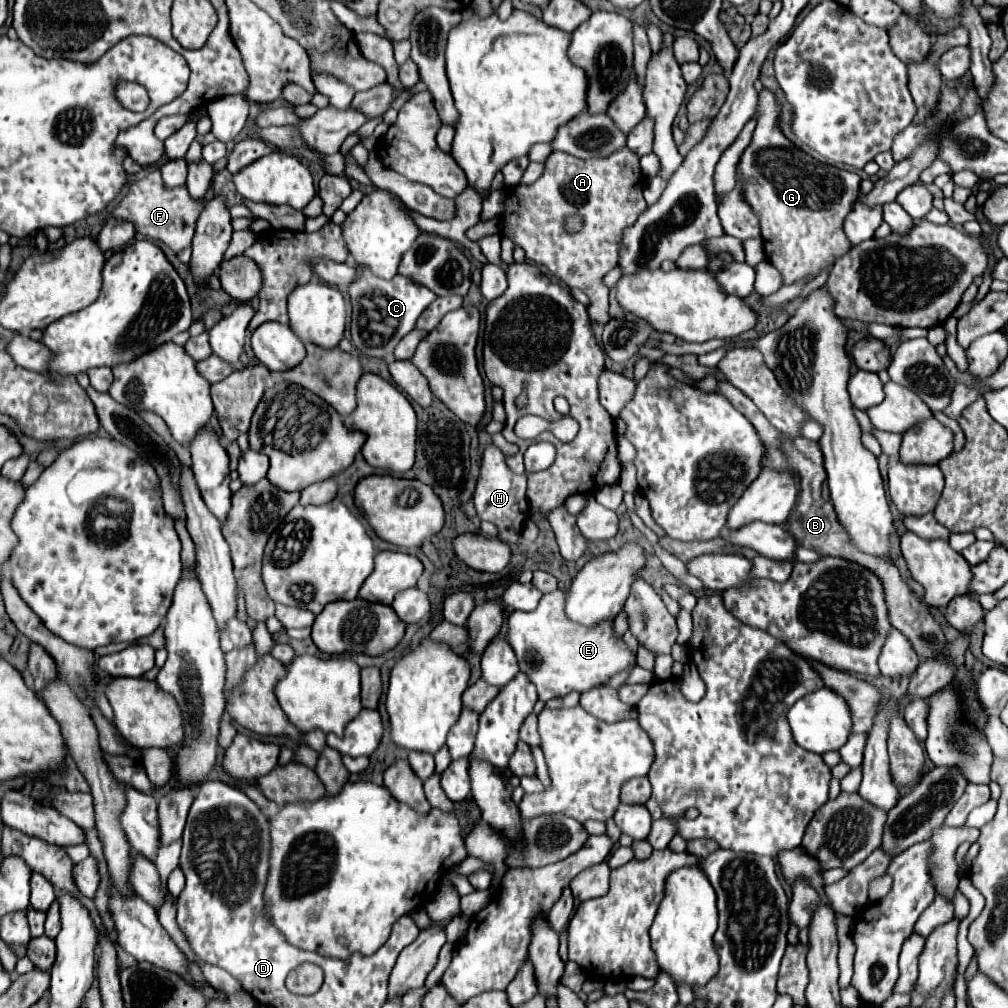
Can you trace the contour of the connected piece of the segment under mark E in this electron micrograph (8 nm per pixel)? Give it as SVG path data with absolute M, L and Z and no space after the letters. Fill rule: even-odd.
M557 589L543 595L535 611L513 611L507 617L507 641L519 659L519 667L535 683L539 699L543 701L563 697L569 691L583 693L599 683L605 683L611 675L633 663L633 655L627 645L613 635L613 623L601 623L587 629L565 617L563 603L565 591Z

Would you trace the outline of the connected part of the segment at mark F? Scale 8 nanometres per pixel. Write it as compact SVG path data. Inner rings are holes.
M155 169L147 177L143 177L139 181L133 181L129 185L127 195L109 213L109 219L129 221L129 223L135 225L137 235L141 235L145 239L151 239L151 241L165 243L169 249L179 253L179 251L191 247L191 239L195 235L195 223L199 219L201 209L203 209L201 203L195 203L189 197L187 187L177 187L173 191L165 191L163 181L161 181L161 173L159 173L159 169Z

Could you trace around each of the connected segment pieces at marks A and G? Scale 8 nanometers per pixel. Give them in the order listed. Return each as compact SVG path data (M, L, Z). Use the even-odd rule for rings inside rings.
M627 147L617 149L609 157L597 157L597 159L587 159L587 161L571 157L569 153L555 151L547 157L545 171L535 183L531 185L519 183L507 195L503 215L511 221L503 225L503 233L505 233L503 237L509 237L515 245L519 245L525 251L527 259L539 265L545 265L551 271L551 275L561 279L567 287L581 289L591 301L591 307L587 309L591 321L607 323L611 289L603 285L603 277L619 263L621 239L623 239L625 229L629 229L639 219L641 211L647 209L641 191L643 191L643 175L639 169L639 157ZM573 215L583 217L583 225L581 225L581 231L569 233L565 229L565 223L567 223L567 217L573 217Z
M763 89L759 93L759 111L761 117L757 121L757 129L753 133L751 145L745 149L737 171L745 177L743 195L747 203L759 213L761 217L761 233L763 233L763 245L765 255L769 263L781 273L783 285L799 283L807 277L817 277L821 273L827 273L835 259L847 253L851 249L851 243L847 235L843 233L843 219L853 209L855 199L859 197L859 183L861 177L853 171L829 167L825 163L819 163L811 155L803 153L799 147L795 147L777 127L777 101L771 95L769 89Z

